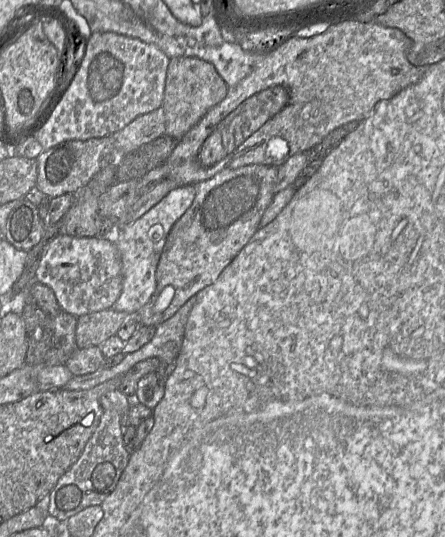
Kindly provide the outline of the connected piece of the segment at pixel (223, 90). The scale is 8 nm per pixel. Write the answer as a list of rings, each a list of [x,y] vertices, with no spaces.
[[[197,57],[171,58],[162,104],[166,115],[165,133],[174,139],[183,137],[210,108],[226,97],[228,89],[229,86],[211,63]]]

